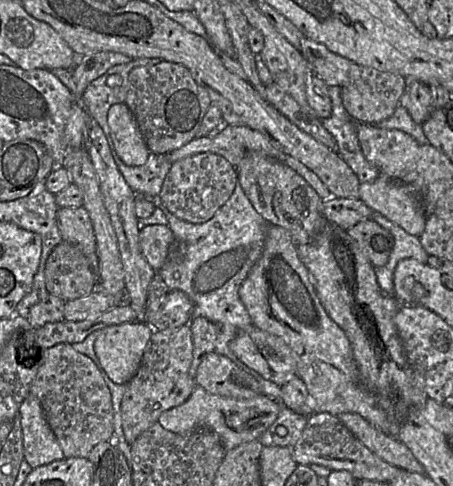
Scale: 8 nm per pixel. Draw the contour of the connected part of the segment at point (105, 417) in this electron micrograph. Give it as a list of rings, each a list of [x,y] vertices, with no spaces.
[[[60,343],[44,352],[42,364],[30,387],[30,395],[40,401],[65,457],[88,458],[96,444],[109,441],[114,433],[110,389],[94,361],[77,352],[71,344]]]

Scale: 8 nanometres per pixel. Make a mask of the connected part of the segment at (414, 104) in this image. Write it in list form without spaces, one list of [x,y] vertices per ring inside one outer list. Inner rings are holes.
[[[405,79],[405,84],[399,105],[406,108],[416,124],[422,125],[435,108],[430,87],[415,79]]]

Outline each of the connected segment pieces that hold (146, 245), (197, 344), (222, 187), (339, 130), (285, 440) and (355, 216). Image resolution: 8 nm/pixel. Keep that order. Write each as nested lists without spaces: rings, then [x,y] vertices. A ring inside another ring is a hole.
[[[166,225],[140,228],[139,243],[143,256],[156,272],[167,263],[181,263],[185,258],[185,244],[177,241]]]
[[[203,317],[191,320],[188,326],[193,340],[193,360],[190,367],[190,375],[194,380],[202,358],[215,351],[221,326]]]
[[[200,153],[171,164],[160,193],[168,211],[185,222],[203,224],[217,213],[232,196],[238,184],[236,167],[224,157],[213,153]]]
[[[329,86],[332,113],[329,117],[320,120],[334,137],[337,144],[336,152],[357,175],[360,183],[374,182],[381,173],[365,159],[357,136],[356,121],[343,107],[340,92],[341,87]]]
[[[284,406],[277,420],[264,431],[258,441],[263,447],[293,447],[301,439],[306,424],[307,417]]]
[[[336,198],[324,199],[323,216],[338,226],[349,229],[361,221],[372,220],[374,211],[360,199]]]

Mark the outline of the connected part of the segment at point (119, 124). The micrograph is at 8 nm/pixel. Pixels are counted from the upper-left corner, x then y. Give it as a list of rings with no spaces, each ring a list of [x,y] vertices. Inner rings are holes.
[[[124,103],[112,105],[107,114],[107,121],[120,159],[128,166],[144,165],[151,151],[129,107]]]

